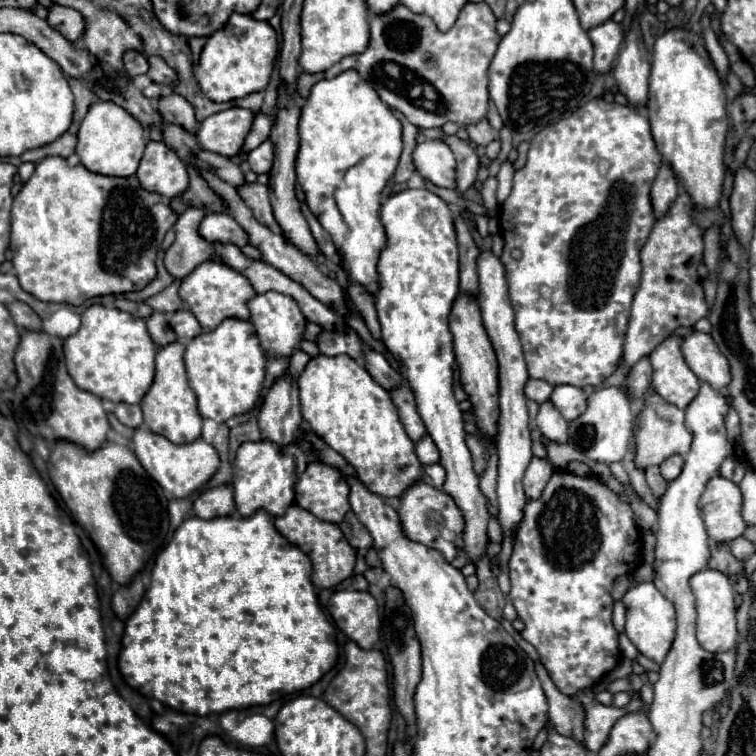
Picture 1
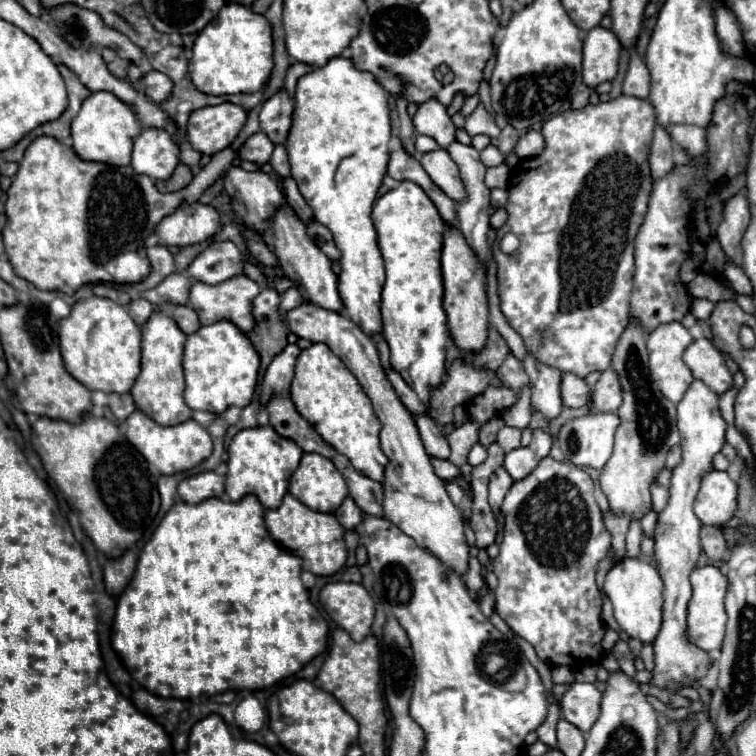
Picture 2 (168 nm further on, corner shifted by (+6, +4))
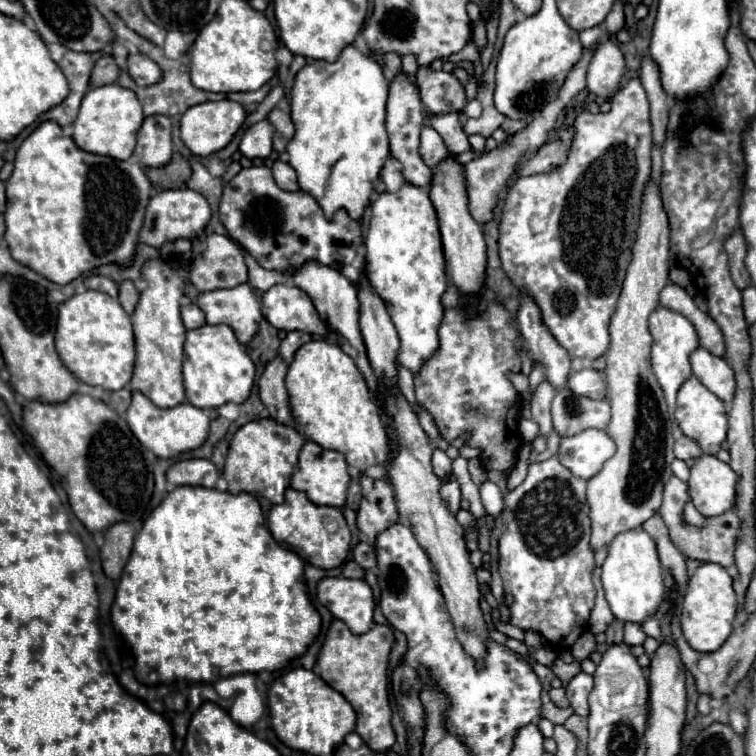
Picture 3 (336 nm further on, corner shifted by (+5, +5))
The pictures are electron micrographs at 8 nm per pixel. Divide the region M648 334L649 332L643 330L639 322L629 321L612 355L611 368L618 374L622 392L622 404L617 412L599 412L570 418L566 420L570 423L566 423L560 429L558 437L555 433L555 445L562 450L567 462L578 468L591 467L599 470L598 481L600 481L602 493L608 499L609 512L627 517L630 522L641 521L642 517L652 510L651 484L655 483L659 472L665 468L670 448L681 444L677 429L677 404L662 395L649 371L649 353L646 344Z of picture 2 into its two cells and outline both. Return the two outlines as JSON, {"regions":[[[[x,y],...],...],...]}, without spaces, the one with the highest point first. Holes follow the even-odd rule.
{"regions":[[[[629,321],[626,329],[618,340],[616,349],[612,355],[611,368],[617,372],[621,383],[622,404],[617,409],[620,424],[615,433],[615,445],[612,455],[606,466],[599,470],[600,489],[609,503],[609,512],[613,515],[627,517],[629,521],[641,521],[646,513],[652,510],[651,484],[655,483],[659,472],[665,468],[667,453],[670,448],[681,444],[680,433],[677,429],[677,404],[672,403],[662,395],[660,389],[652,380],[649,371],[649,353],[647,351],[647,335],[639,322]]],[[[599,412],[595,414],[586,414],[582,417],[570,418],[560,433],[555,433],[555,445],[557,445],[567,462],[576,465],[578,468],[591,467],[592,469],[602,470],[609,461],[614,445],[615,433],[620,424],[620,418],[617,412]]]]}

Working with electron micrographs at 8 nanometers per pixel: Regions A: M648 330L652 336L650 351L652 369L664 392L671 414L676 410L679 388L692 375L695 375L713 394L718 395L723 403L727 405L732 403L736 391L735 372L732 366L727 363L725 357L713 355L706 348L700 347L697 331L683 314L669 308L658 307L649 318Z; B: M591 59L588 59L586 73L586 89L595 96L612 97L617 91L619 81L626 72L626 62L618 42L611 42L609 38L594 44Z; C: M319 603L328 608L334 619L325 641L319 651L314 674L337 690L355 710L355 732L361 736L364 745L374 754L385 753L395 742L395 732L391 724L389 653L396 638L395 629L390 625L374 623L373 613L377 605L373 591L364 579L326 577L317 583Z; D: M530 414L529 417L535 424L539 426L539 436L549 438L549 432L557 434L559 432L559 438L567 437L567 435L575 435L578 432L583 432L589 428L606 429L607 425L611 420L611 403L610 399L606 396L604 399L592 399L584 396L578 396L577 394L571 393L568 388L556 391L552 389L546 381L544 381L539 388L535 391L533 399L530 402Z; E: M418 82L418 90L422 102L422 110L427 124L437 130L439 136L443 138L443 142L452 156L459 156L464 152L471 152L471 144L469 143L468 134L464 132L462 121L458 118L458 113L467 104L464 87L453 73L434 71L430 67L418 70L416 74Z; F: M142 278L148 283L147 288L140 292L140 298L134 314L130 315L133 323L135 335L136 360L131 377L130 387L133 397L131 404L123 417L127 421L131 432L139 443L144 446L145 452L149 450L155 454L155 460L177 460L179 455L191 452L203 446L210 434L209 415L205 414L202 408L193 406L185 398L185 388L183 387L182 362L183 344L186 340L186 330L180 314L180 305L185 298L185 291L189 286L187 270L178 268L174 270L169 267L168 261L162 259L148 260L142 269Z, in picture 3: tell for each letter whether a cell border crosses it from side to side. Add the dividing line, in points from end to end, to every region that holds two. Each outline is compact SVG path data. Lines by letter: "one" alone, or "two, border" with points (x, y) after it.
A: two, border (700, 347), (688, 358), (692, 374)
B: one
C: two, border (334, 619), (340, 619), (355, 634), (364, 633), (374, 623)
D: two, border (556, 391), (551, 400), (550, 409), (554, 431)
E: two, border (457, 113), (431, 115), (427, 120)
F: two, border (132, 391), (139, 391), (152, 403), (162, 408), (186, 402)

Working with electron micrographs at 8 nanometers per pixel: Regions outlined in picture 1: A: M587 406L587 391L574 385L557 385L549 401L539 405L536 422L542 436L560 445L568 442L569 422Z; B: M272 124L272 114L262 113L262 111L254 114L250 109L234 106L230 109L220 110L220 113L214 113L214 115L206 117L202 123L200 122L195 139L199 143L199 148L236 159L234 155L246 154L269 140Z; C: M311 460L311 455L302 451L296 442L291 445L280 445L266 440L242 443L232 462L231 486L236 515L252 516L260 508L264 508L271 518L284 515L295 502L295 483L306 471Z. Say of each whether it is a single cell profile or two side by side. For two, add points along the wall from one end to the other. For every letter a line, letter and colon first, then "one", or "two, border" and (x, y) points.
A: two, border (549, 399), (551, 404), (568, 422)
B: two, border (255, 114), (241, 147), (242, 153)
C: one

